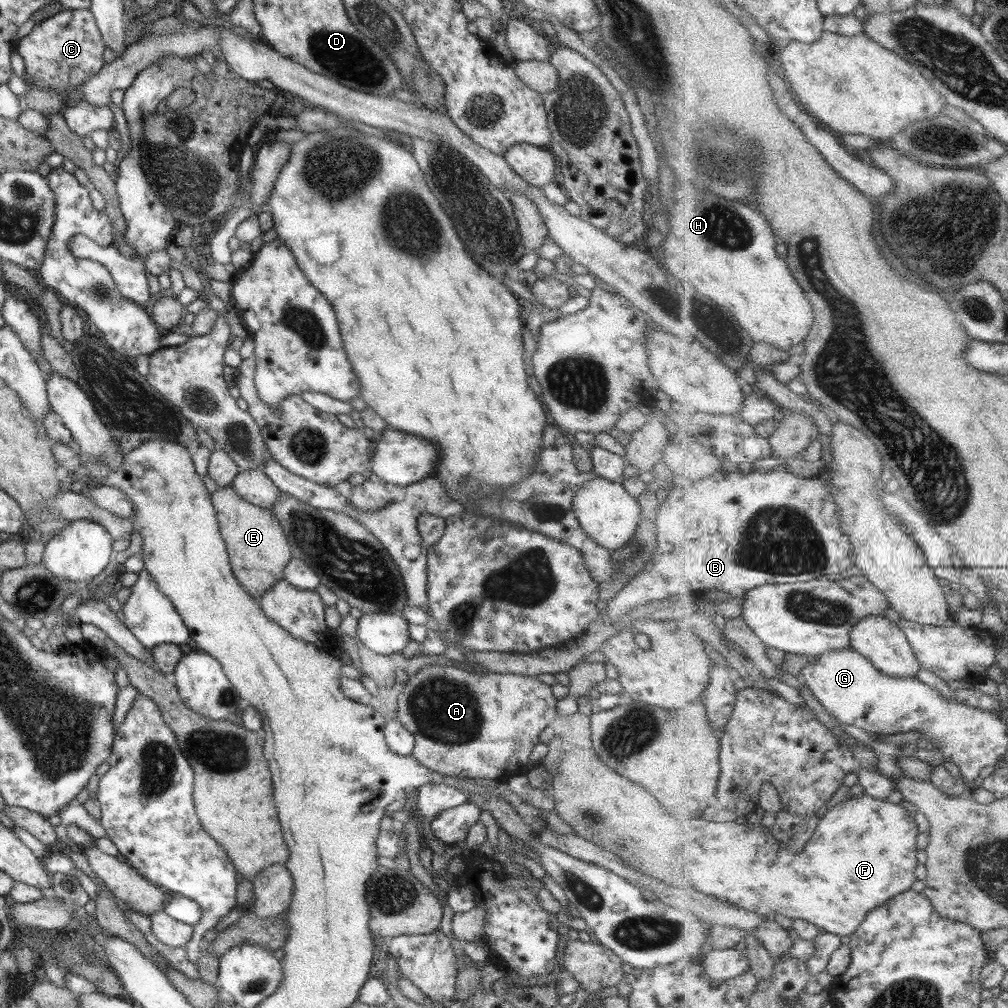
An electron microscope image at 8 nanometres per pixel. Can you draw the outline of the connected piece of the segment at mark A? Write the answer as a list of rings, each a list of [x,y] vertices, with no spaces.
[[[427,664],[409,677],[403,691],[397,695],[395,719],[413,735],[414,748],[410,757],[421,766],[448,777],[500,780],[501,776],[515,776],[519,765],[528,763],[533,746],[539,743],[537,735],[554,722],[557,700],[550,687],[535,677],[470,670],[461,664],[452,667]]]

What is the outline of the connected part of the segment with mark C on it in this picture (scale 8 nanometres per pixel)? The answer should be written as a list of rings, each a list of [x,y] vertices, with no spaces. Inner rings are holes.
[[[61,9],[47,19],[33,25],[30,33],[16,41],[14,52],[21,56],[24,69],[33,80],[33,87],[38,89],[59,89],[66,94],[68,100],[62,104],[65,107],[73,106],[75,101],[82,97],[75,97],[76,86],[90,76],[93,76],[103,65],[103,50],[105,46],[100,37],[99,29],[94,21],[94,16],[89,9]]]

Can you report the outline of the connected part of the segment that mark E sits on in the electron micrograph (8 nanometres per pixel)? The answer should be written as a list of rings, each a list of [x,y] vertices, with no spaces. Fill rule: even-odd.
[[[230,484],[218,487],[210,494],[210,501],[216,512],[218,529],[233,576],[239,586],[257,600],[276,582],[284,580],[283,569],[292,557],[287,537],[269,509],[256,507],[239,498]]]

